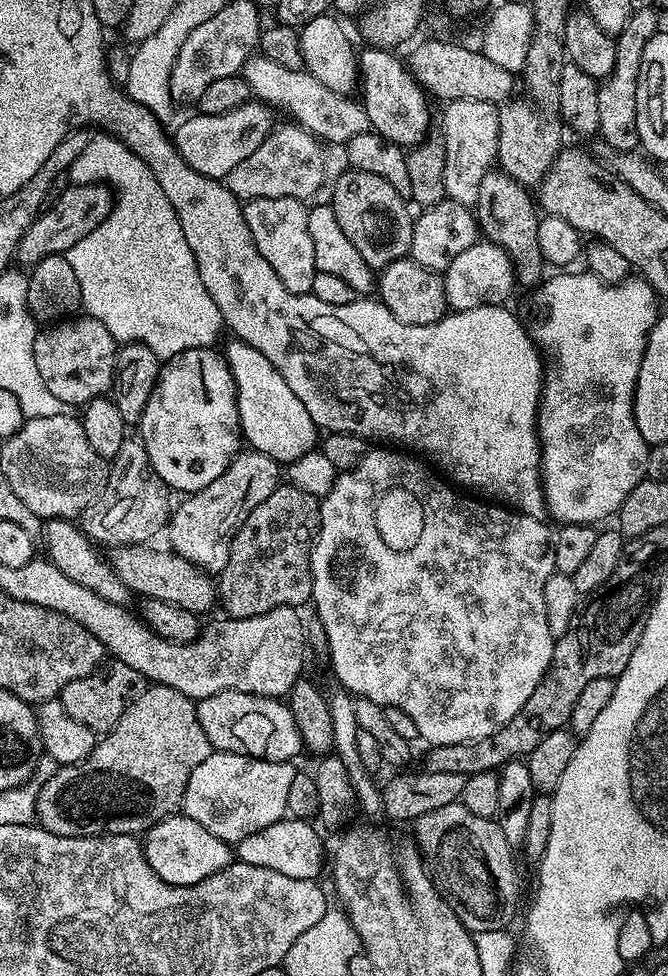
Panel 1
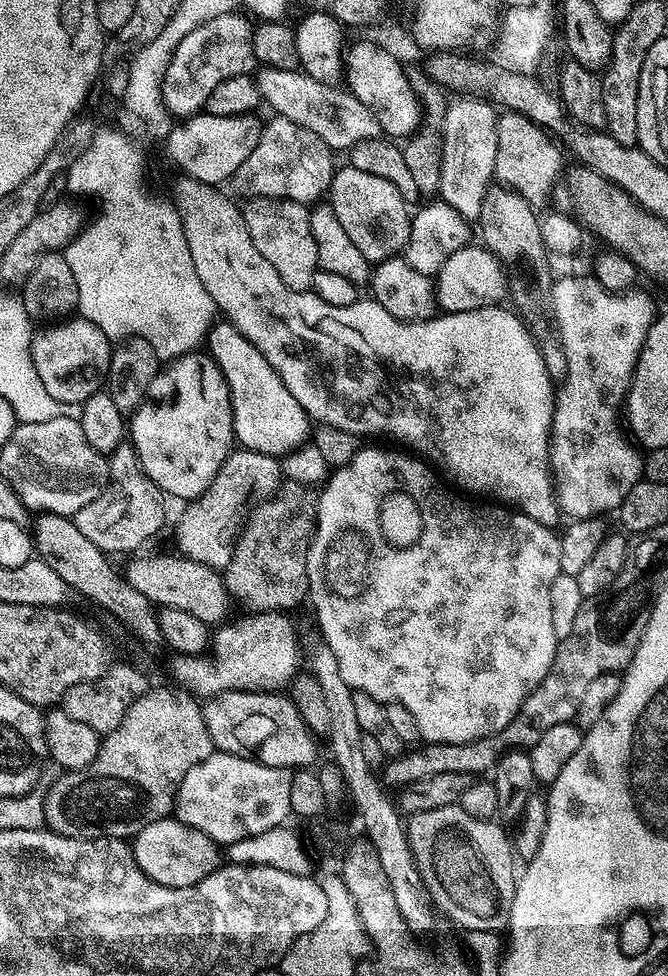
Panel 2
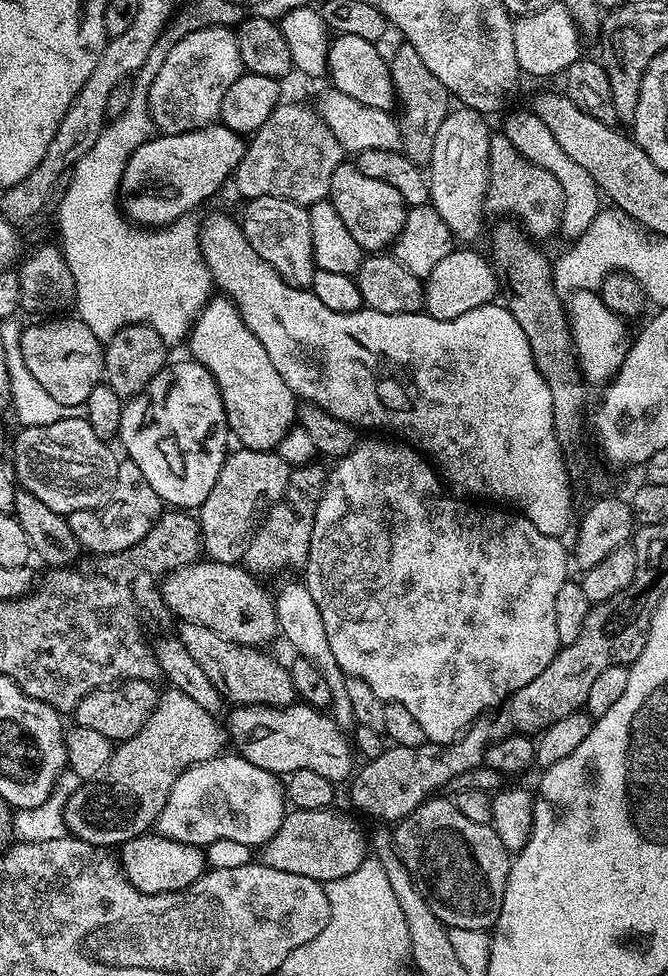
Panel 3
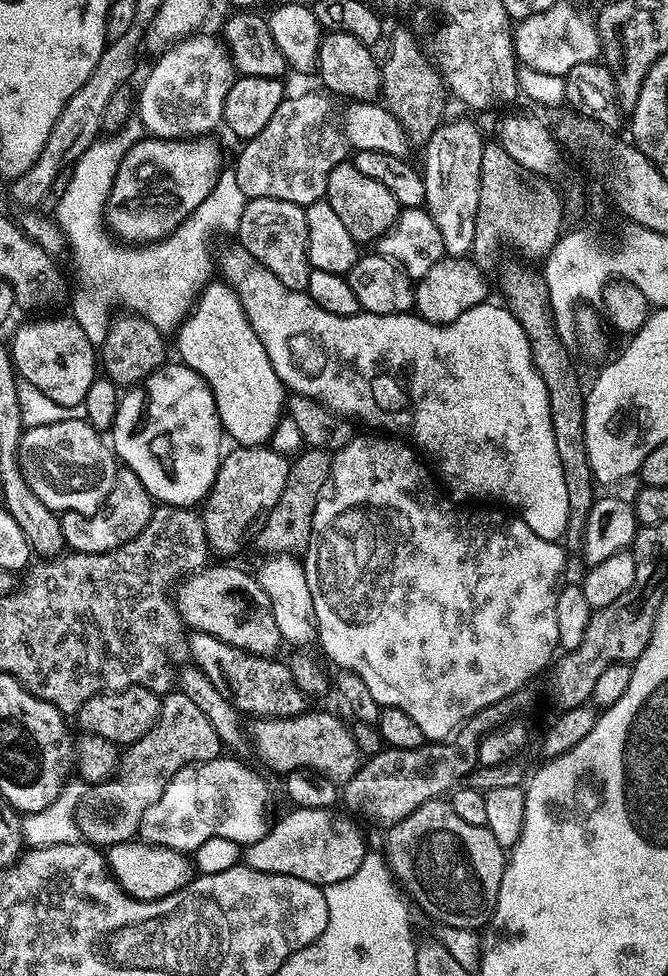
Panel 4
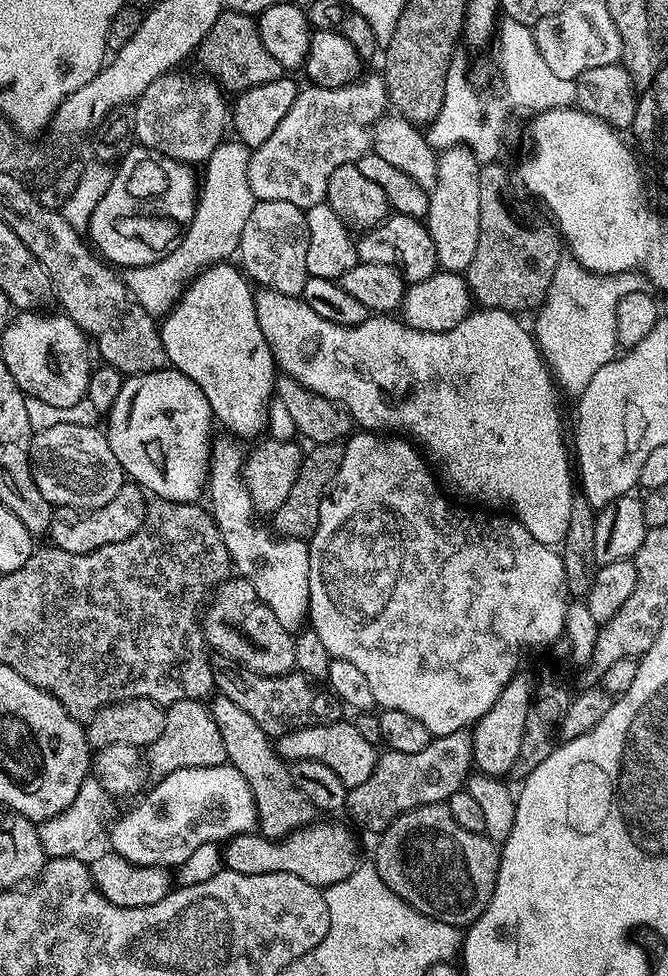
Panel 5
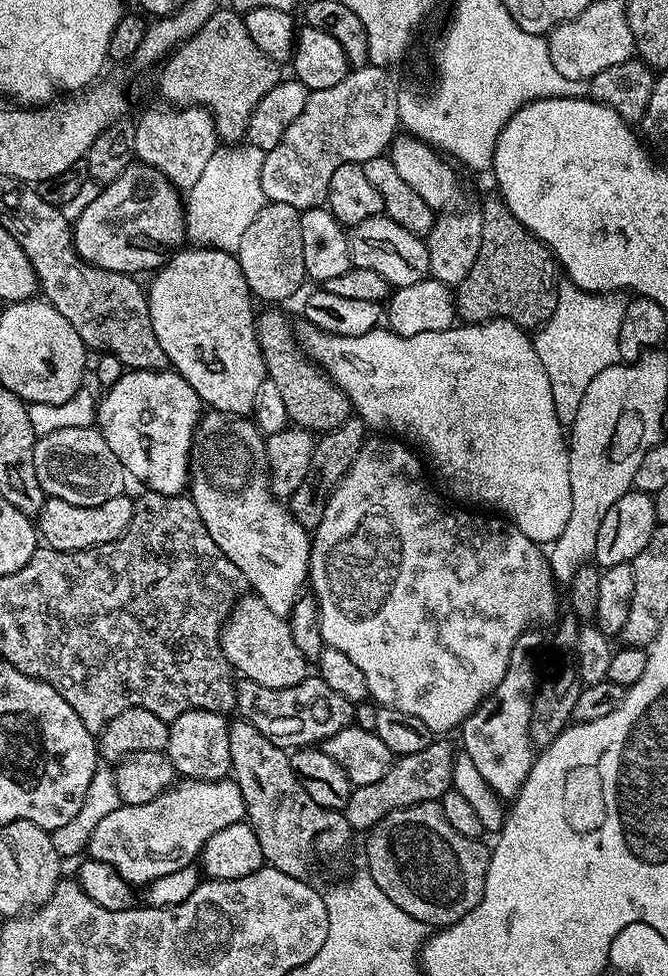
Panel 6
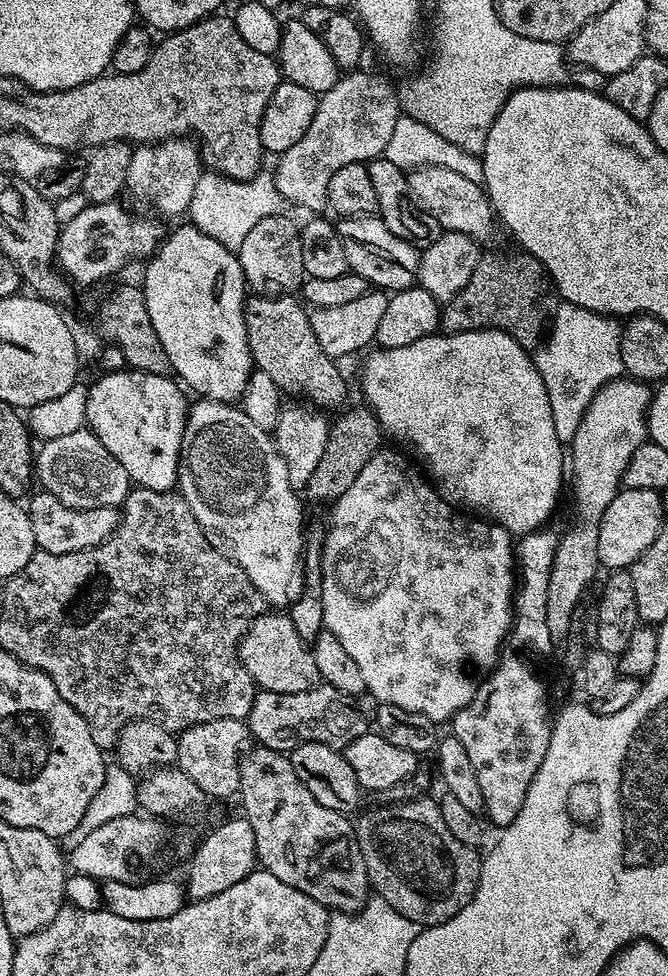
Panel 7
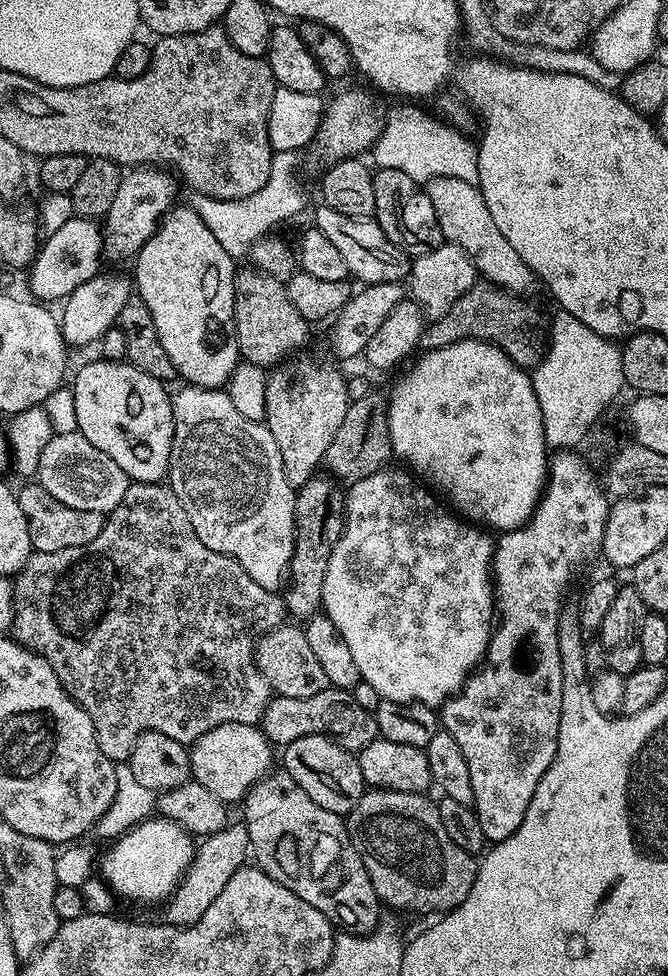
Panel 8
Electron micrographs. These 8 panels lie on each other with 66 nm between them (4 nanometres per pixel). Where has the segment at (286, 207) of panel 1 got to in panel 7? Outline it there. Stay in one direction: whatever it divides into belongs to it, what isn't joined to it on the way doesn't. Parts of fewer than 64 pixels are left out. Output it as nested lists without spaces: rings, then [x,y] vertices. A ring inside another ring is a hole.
[[[281,214],[262,218],[246,234],[242,246],[238,249],[240,265],[244,271],[247,287],[253,293],[270,296],[296,294],[304,287],[306,277],[302,266],[300,228],[298,224],[286,216],[286,214]]]

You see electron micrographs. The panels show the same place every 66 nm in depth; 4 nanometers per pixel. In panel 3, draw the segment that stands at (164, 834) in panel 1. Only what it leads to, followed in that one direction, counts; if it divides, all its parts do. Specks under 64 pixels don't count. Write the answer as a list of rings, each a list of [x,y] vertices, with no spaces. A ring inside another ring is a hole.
[[[159,834],[135,836],[133,840],[119,845],[118,863],[125,878],[140,892],[151,896],[189,888],[206,871],[205,853],[199,847],[183,844]]]

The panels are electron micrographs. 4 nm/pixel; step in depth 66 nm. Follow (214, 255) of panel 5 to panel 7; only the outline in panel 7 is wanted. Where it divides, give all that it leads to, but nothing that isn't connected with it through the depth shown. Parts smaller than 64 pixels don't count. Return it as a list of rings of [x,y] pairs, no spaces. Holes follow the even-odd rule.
[[[208,170],[198,178],[197,189],[190,199],[188,212],[191,223],[195,224],[202,234],[210,234],[214,242],[222,242],[222,246],[238,250],[245,240],[246,234],[262,218],[281,215],[286,201],[280,196],[275,185],[275,171],[261,170],[251,180],[232,180],[222,176],[215,170]]]

